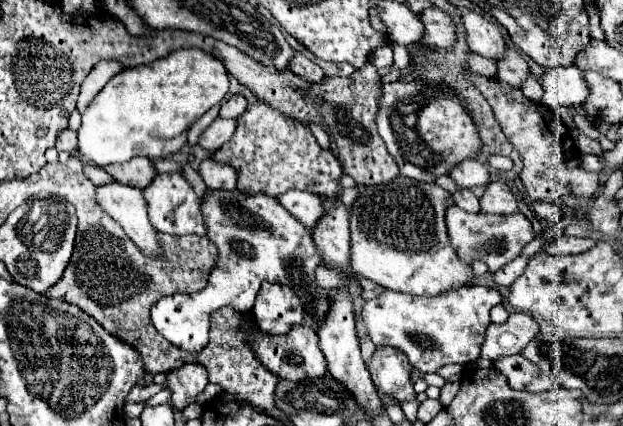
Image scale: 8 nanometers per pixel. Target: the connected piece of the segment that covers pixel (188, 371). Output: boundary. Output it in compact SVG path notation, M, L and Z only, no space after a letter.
M187 364L175 368L167 376L167 388L171 388L171 402L177 410L185 410L189 404L197 402L197 396L209 384L207 372L201 364Z

